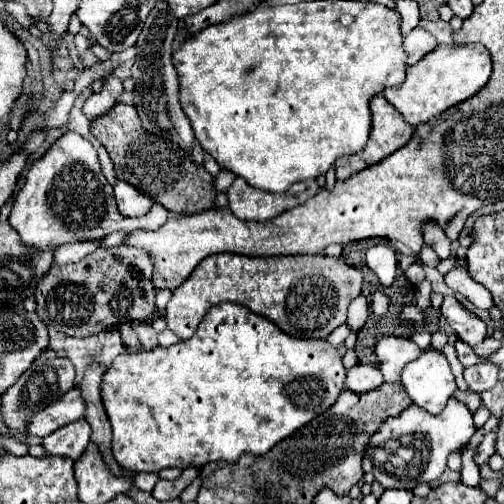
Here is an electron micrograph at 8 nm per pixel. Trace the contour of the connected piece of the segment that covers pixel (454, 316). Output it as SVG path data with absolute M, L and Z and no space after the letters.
M448 295L442 303L442 315L446 317L448 325L458 333L458 337L468 345L478 345L486 337L486 325L482 319L478 319L472 311L460 305L460 301L454 295Z

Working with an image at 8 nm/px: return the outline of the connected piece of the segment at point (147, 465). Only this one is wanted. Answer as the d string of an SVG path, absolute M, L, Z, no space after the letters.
M236 303L214 305L206 313L202 325L198 327L198 331L194 333L192 339L178 341L172 347L156 347L154 351L140 351L140 353L120 355L106 369L102 385L100 385L100 395L102 395L102 403L104 403L106 415L110 419L112 431L114 431L112 453L114 453L116 461L126 471L132 471L132 473L140 473L140 471L148 471L150 473L150 471L160 471L160 469L166 469L166 467L182 467L182 469L186 469L190 465L202 467L202 465L212 463L212 461L236 461L236 457L240 457L242 453L262 455L268 449L272 449L272 445L276 445L284 437L292 435L296 429L300 429L308 421L312 421L316 415L328 411L330 405L340 395L340 391L344 389L344 373L346 373L346 369L342 365L342 359L340 359L336 347L332 347L328 341L312 341L312 339L288 337L284 331L276 329L276 325L272 325L272 321L252 313L244 305L236 305Z

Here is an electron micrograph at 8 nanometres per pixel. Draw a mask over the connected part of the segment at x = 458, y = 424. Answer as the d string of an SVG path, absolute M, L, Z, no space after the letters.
M454 397L448 399L448 403L446 403L446 407L444 407L444 411L440 415L430 415L430 413L424 413L422 409L416 409L416 405L410 405L400 415L384 419L382 425L378 427L378 431L368 441L368 447L374 449L374 443L384 445L388 439L400 439L402 435L416 435L416 433L422 435L420 437L422 445L418 447L420 451L414 455L414 461L410 463L410 473L390 473L388 469L374 467L372 461L364 461L364 471L372 471L374 479L384 489L414 489L418 483L432 483L446 469L448 455L452 451L460 449L464 443L468 443L470 437L474 435L474 431L476 431L476 427L474 427L474 421L472 421L472 413L468 411L466 405L462 405Z

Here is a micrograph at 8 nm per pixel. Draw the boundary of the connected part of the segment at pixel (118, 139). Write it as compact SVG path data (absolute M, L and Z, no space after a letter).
M116 103L110 113L104 113L90 123L92 135L108 151L118 179L128 181L152 201L164 205L174 213L200 213L214 207L212 175L204 167L198 167L190 155L182 153L178 145L148 133L136 115L136 109L126 103Z

